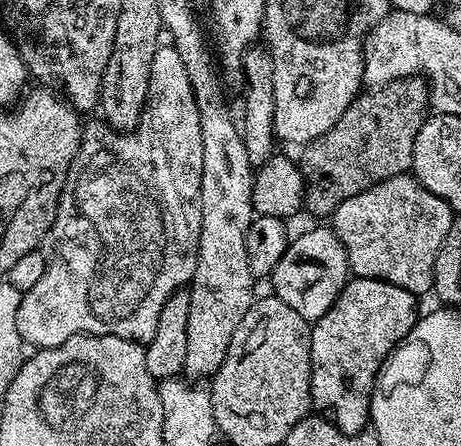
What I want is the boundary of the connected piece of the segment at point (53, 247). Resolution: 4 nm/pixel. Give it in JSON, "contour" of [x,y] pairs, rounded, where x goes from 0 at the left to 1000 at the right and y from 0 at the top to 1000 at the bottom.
{"contour":[[[358,96],[336,114],[336,132],[328,141],[328,164],[323,168],[323,220],[315,224],[315,244],[306,253],[306,271],[278,294],[256,294],[241,283],[213,276],[213,280],[187,278],[180,289],[176,312],[176,332],[167,336],[163,357],[150,368],[150,381],[141,395],[141,408],[132,422],[132,444],[124,457],[124,480],[119,482],[119,500],[102,518],[93,543],[93,570],[98,581],[98,614],[65,650],[48,655],[46,677],[41,679],[41,697],[37,700],[37,731],[41,733],[41,751],[48,767],[56,776],[72,774],[80,783],[108,783],[128,769],[137,769],[150,756],[163,753],[165,747],[239,747],[241,751],[258,751],[273,756],[280,765],[304,765],[319,769],[336,751],[336,733],[345,733],[345,697],[354,697],[354,679],[362,679],[362,670],[373,657],[395,650],[408,641],[419,626],[419,610],[427,596],[427,565],[432,563],[432,518],[436,516],[436,395],[440,392],[440,321],[436,318],[436,287],[432,285],[432,249],[427,247],[427,224],[419,211],[419,197],[410,184],[406,168],[406,150],[397,150],[397,132],[388,132],[388,114],[375,110],[373,99]]]}

